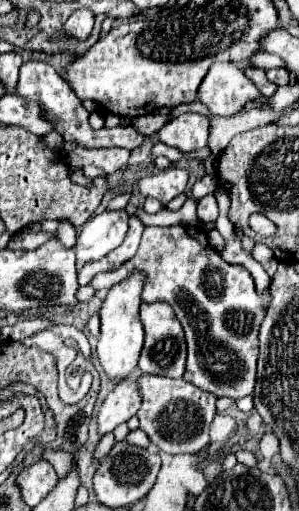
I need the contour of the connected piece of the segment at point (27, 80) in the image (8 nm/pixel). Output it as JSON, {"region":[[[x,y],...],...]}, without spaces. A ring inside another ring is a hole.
{"region":[[[44,61],[22,63],[18,85],[16,85],[16,95],[20,95],[22,99],[28,99],[28,101],[36,101],[42,107],[46,119],[52,123],[52,127],[68,143],[78,143],[86,149],[126,147],[132,151],[132,149],[140,147],[144,141],[144,135],[136,133],[130,125],[128,127],[118,125],[111,129],[103,127],[103,131],[92,131],[92,127],[88,125],[88,111],[82,107],[82,101],[76,97],[76,93],[70,89],[70,85],[66,85],[66,81],[56,73],[56,69]]]}

